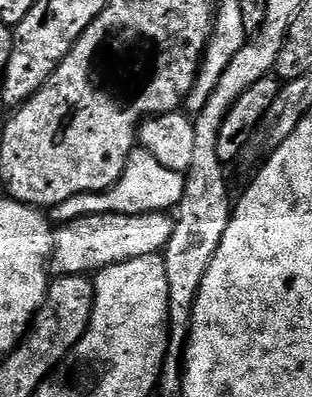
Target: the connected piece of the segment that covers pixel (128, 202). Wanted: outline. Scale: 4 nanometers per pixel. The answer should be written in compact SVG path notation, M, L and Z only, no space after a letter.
M134 148L127 159L127 167L123 175L109 189L102 193L84 193L75 195L63 203L59 203L51 211L54 222L64 223L86 217L92 213L159 213L176 210L178 203L183 199L185 179L182 174L171 171L171 167L163 167L155 155L146 149Z

